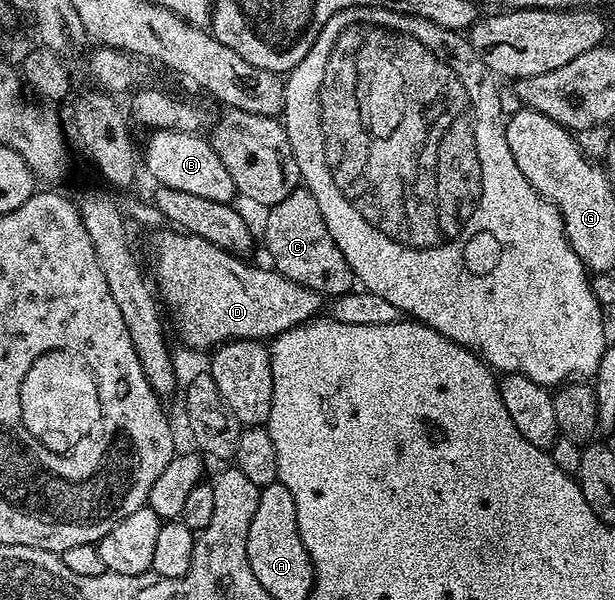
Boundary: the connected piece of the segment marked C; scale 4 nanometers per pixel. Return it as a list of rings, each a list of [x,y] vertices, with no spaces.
[[[298,188],[287,196],[287,200],[279,200],[279,204],[268,207],[265,218],[265,246],[269,249],[269,254],[273,257],[272,265],[283,276],[295,280],[297,284],[303,284],[322,296],[336,296],[338,294],[348,294],[354,289],[355,279],[353,269],[347,264],[343,252],[339,252],[339,244],[327,232],[327,224],[323,220],[323,212],[319,212],[319,204],[315,196],[304,188]]]

